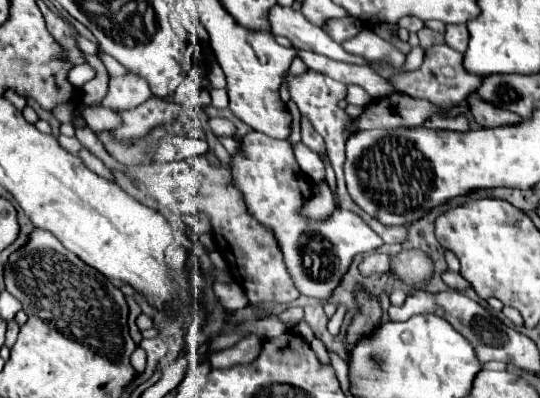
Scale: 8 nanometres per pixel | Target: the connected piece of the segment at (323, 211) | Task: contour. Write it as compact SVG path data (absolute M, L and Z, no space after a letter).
M326 180L318 184L318 194L314 195L314 199L312 201L308 201L306 203L306 215L310 215L312 219L324 219L324 217L328 217L332 211L334 211L334 207L336 207L334 203L334 195L332 195L332 191L330 191L330 187L328 187L328 183Z

